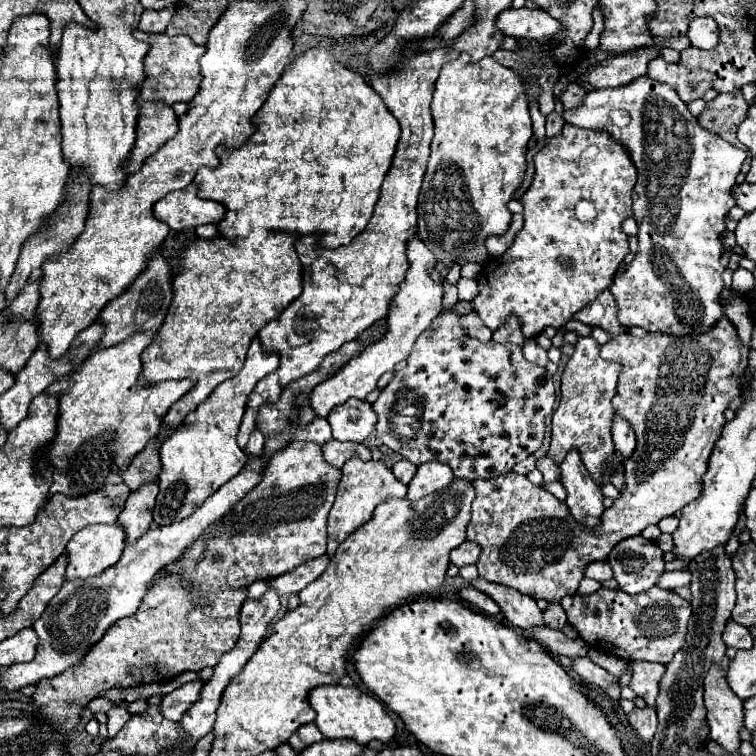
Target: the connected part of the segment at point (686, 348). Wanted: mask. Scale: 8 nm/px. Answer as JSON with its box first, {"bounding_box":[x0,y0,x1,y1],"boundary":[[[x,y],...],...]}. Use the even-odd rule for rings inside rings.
{"bounding_box":[467,315,749,601],"boundary":[[[723,315],[707,333],[701,333],[701,335],[695,335],[695,337],[689,337],[689,339],[679,339],[675,335],[663,335],[663,333],[647,333],[645,337],[633,337],[629,333],[623,333],[619,335],[617,339],[611,339],[609,343],[601,345],[601,357],[605,361],[615,361],[621,365],[621,375],[619,375],[619,385],[617,385],[617,395],[613,397],[613,409],[615,409],[615,415],[623,417],[625,421],[631,421],[633,429],[635,429],[635,435],[637,435],[637,449],[635,453],[623,463],[625,465],[625,489],[621,491],[619,499],[615,499],[615,503],[603,511],[603,521],[601,521],[601,527],[597,529],[583,529],[581,531],[581,525],[575,523],[575,519],[563,509],[559,509],[559,501],[555,495],[551,495],[549,491],[545,491],[543,487],[539,485],[533,485],[525,475],[517,475],[517,473],[505,473],[505,475],[499,475],[495,479],[477,479],[473,481],[475,485],[475,501],[471,505],[471,521],[467,525],[467,539],[469,541],[475,541],[481,545],[481,557],[477,561],[477,569],[479,569],[479,575],[491,583],[499,583],[499,585],[505,585],[505,587],[515,587],[517,591],[525,593],[525,595],[531,595],[533,599],[547,599],[547,601],[561,601],[565,595],[575,595],[577,593],[577,587],[579,587],[579,581],[583,579],[583,569],[593,563],[593,561],[603,561],[607,559],[609,551],[621,541],[621,539],[627,539],[627,537],[633,537],[633,535],[639,535],[647,525],[653,525],[653,523],[659,523],[663,517],[669,517],[669,515],[675,515],[677,511],[681,511],[685,505],[689,505],[691,501],[695,501],[699,495],[701,495],[701,479],[707,471],[707,463],[709,463],[709,457],[711,457],[711,451],[717,443],[717,439],[721,437],[721,429],[723,425],[727,423],[723,411],[729,407],[731,399],[739,397],[741,395],[741,381],[743,381],[743,375],[745,375],[745,369],[747,369],[747,361],[749,361],[749,347],[741,343],[741,339],[737,337],[737,329],[735,325],[729,321],[727,315]]]}

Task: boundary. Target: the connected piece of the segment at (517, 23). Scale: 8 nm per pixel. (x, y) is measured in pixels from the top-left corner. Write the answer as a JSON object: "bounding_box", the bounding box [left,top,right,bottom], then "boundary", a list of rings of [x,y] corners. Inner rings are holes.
{"bounding_box":[495,7,561,39],"boundary":[[[529,7],[505,9],[503,13],[499,13],[495,27],[501,29],[503,35],[509,35],[515,39],[521,39],[521,37],[549,39],[561,31],[561,23],[557,19],[547,15],[543,9],[529,9]]]}

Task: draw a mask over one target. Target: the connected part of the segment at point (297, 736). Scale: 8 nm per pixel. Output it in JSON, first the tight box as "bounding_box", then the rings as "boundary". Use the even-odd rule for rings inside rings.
{"bounding_box":[287,723,323,753],"boundary":[[[309,723],[309,725],[301,725],[301,727],[291,735],[291,739],[289,739],[287,743],[293,747],[295,753],[301,753],[305,747],[309,747],[309,745],[321,741],[321,739],[323,739],[323,735],[321,735],[321,731],[317,729],[317,725],[315,725],[315,723]]]}

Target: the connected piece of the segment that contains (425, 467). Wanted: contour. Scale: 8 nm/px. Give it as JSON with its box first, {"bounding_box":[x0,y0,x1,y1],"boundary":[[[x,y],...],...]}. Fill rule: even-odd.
{"bounding_box":[407,461,453,501],"boundary":[[[431,461],[431,463],[423,463],[417,467],[415,477],[409,483],[409,493],[407,499],[415,501],[421,499],[429,493],[435,493],[439,489],[445,489],[449,483],[453,481],[453,473],[447,465]]]}

